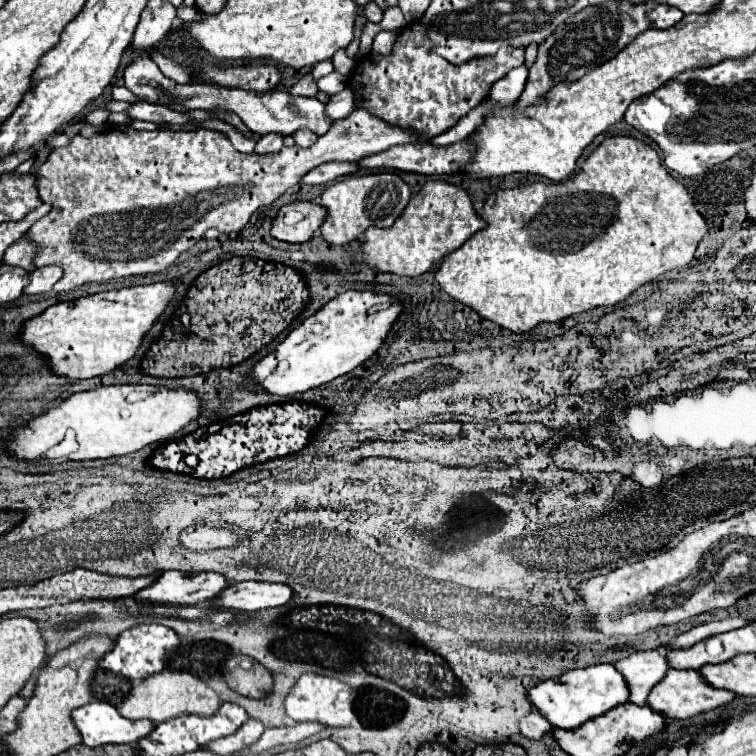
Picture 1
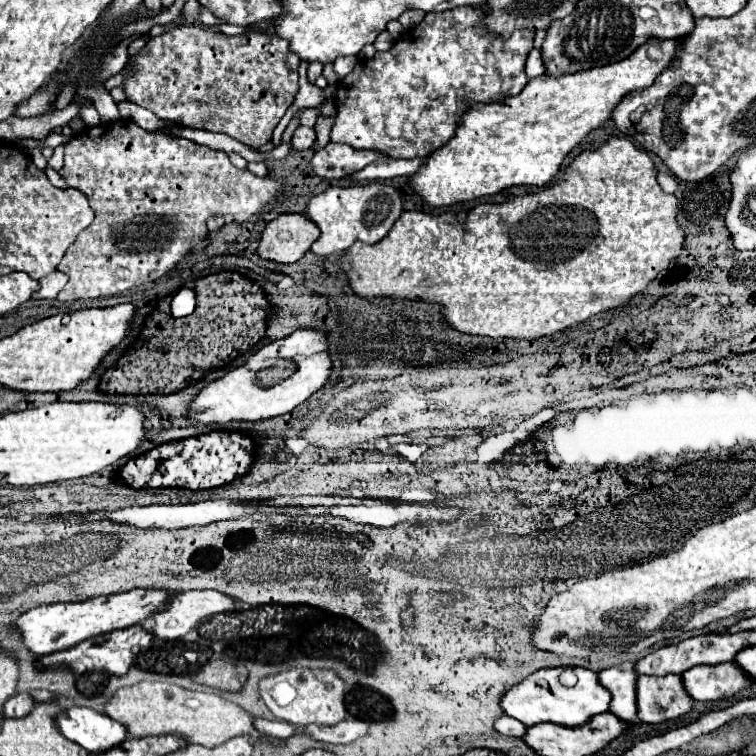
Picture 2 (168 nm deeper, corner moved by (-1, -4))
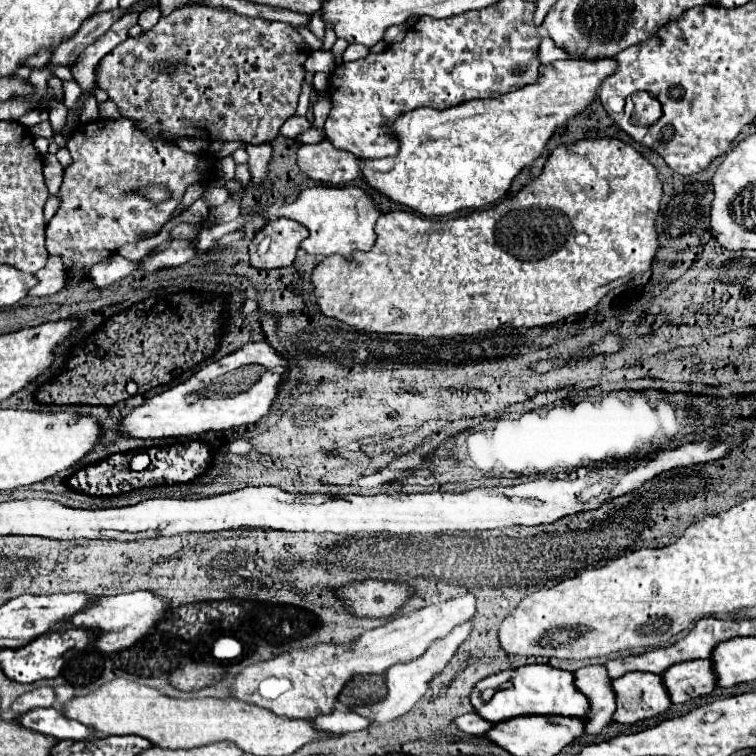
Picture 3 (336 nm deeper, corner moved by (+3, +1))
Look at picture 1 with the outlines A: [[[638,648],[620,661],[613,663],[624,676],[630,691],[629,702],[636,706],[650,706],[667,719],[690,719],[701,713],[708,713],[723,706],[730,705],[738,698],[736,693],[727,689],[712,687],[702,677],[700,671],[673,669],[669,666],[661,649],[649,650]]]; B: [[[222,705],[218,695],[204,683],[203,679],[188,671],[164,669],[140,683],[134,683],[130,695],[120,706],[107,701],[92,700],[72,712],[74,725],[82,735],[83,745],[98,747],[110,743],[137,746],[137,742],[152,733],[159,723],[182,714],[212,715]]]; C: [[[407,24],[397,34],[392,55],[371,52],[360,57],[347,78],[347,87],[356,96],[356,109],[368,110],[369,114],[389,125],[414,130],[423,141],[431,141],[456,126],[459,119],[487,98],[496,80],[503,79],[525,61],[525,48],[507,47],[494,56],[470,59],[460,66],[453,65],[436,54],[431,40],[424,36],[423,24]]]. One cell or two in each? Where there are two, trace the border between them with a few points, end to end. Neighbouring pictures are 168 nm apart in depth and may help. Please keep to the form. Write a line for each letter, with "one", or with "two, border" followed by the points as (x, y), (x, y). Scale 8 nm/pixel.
A: two, border (670, 667), (649, 692), (647, 704)
B: two, border (117, 706), (116, 708), (127, 718), (145, 718), (156, 724)
C: one

